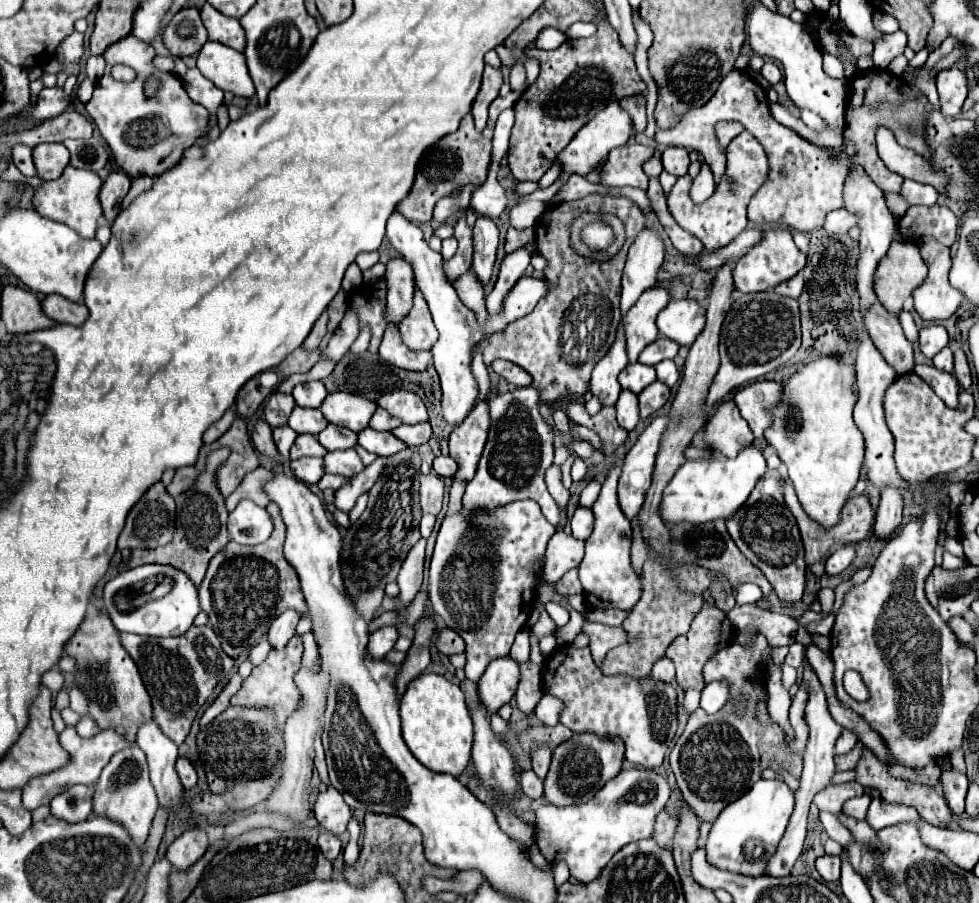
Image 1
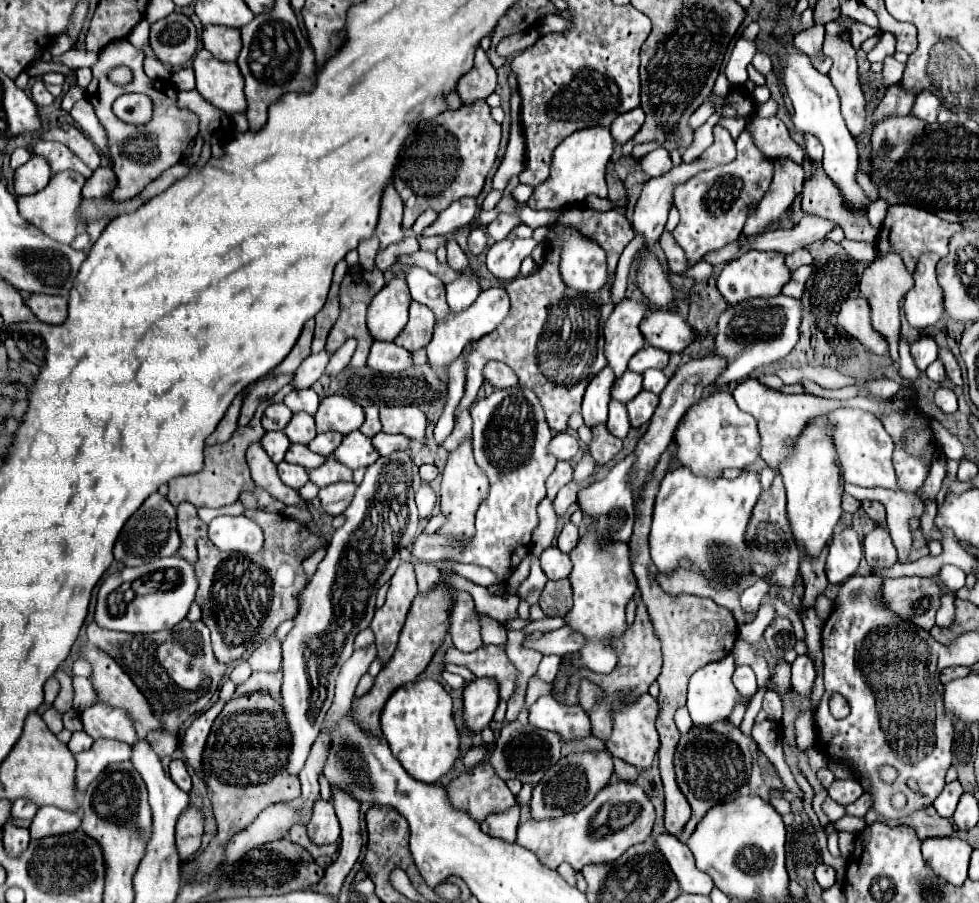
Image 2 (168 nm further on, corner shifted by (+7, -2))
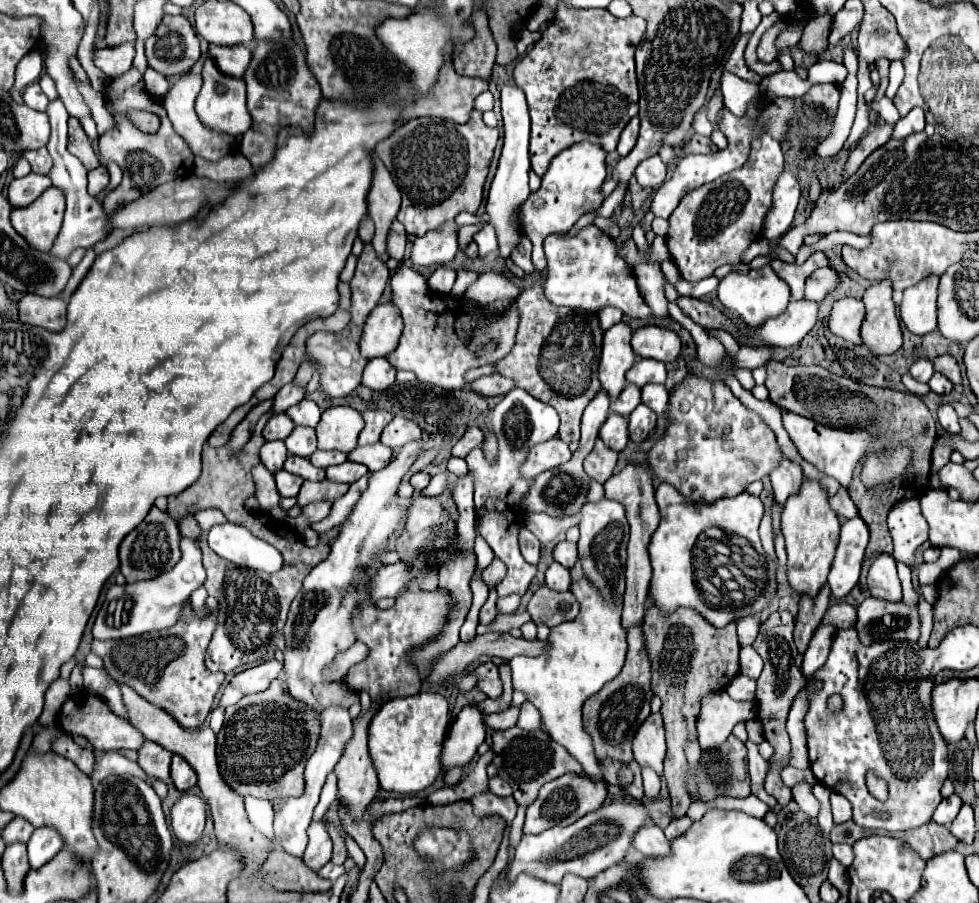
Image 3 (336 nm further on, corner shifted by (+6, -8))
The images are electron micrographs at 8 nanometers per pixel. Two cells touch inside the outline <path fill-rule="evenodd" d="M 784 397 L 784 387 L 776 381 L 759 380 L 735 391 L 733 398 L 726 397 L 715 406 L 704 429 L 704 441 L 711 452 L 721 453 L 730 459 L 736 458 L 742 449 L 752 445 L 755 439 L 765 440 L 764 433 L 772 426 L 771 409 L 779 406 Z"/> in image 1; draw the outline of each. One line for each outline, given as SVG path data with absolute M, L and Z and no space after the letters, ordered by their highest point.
M769 380L752 382L735 391L733 401L759 442L765 440L764 433L772 426L771 409L779 406L783 397L783 385Z
M733 398L721 400L710 415L704 429L704 441L712 453L721 453L733 459L755 441Z

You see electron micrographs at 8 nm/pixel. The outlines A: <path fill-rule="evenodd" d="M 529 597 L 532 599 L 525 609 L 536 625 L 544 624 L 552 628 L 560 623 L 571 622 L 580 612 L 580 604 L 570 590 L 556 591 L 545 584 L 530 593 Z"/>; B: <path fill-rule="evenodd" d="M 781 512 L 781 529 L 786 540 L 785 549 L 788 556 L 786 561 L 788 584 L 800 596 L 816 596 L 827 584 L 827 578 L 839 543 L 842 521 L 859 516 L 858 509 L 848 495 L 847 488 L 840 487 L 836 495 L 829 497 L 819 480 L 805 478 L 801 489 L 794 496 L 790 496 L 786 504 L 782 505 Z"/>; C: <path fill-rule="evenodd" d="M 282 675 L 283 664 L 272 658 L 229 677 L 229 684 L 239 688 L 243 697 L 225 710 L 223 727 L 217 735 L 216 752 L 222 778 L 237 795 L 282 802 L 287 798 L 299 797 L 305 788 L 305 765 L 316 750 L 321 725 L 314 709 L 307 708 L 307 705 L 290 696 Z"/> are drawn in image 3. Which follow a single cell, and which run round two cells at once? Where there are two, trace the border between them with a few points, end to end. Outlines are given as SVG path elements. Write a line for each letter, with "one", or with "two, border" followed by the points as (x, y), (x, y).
A: one
B: two, border (829, 497), (828, 504), (841, 521)
C: two, border (282, 676), (277, 677), (264, 690), (243, 696)

